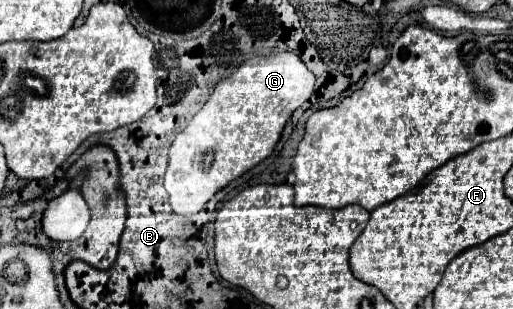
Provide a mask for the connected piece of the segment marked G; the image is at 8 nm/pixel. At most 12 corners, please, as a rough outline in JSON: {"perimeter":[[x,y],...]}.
{"perimeter":[[294,53],[244,61],[170,147],[174,213],[276,147],[314,93]]}

